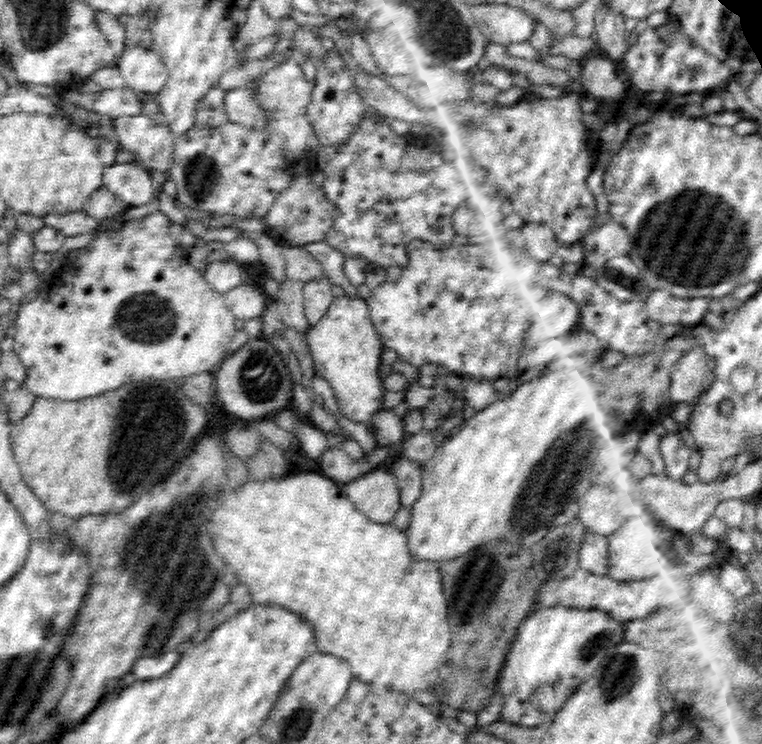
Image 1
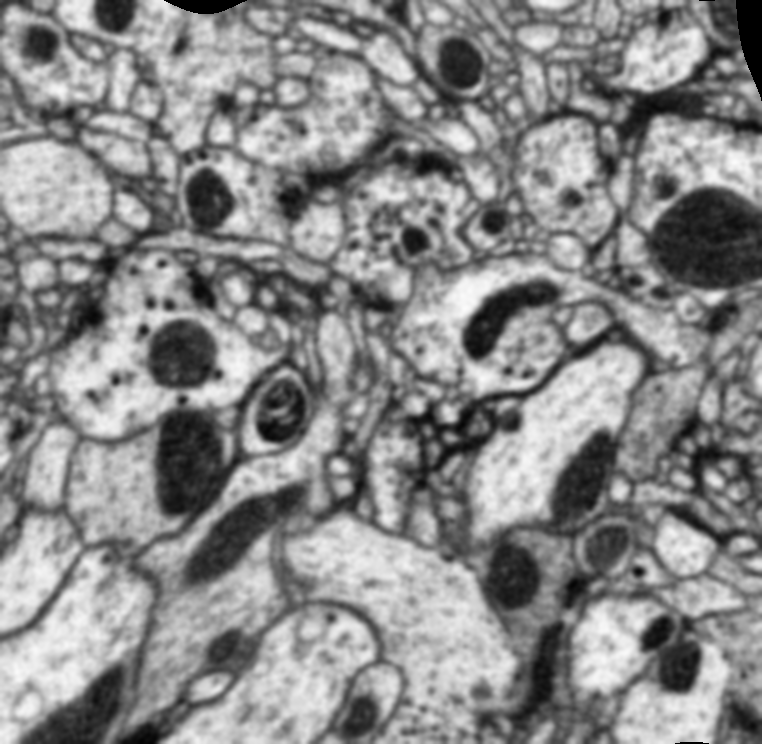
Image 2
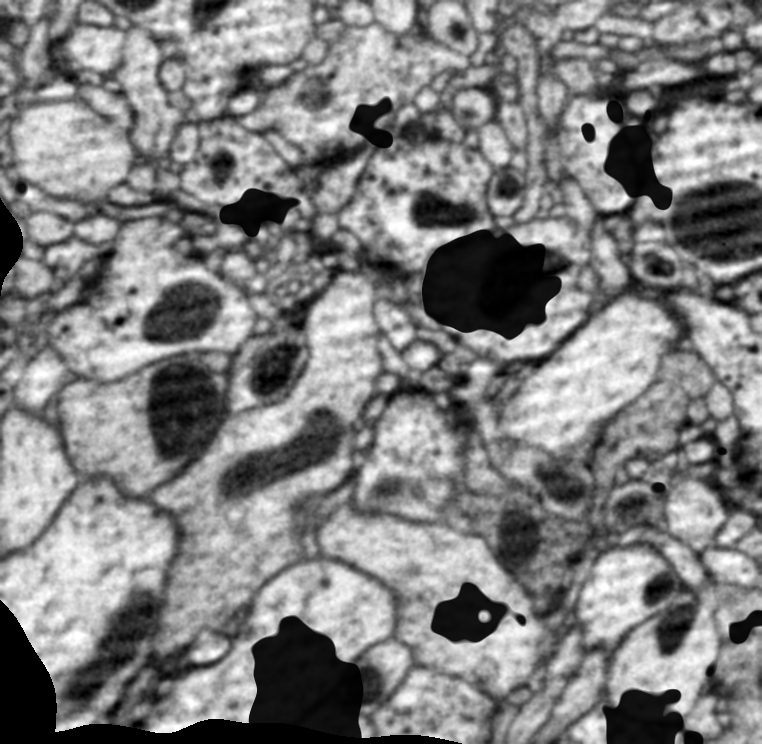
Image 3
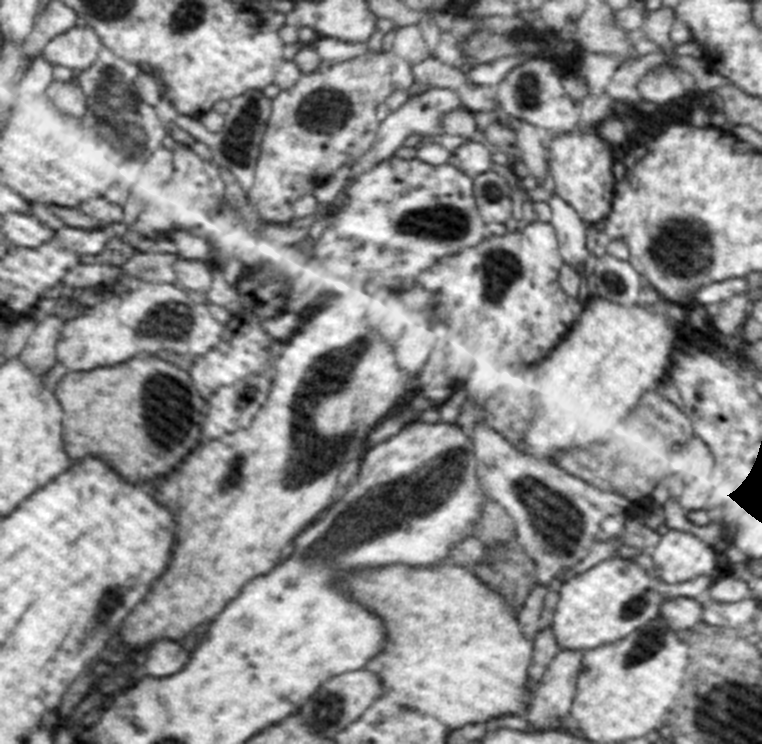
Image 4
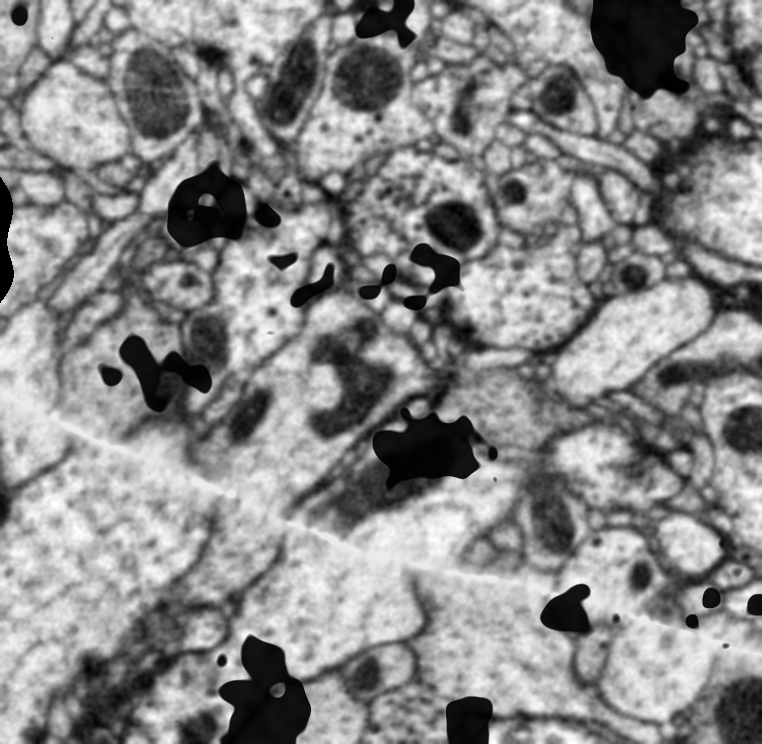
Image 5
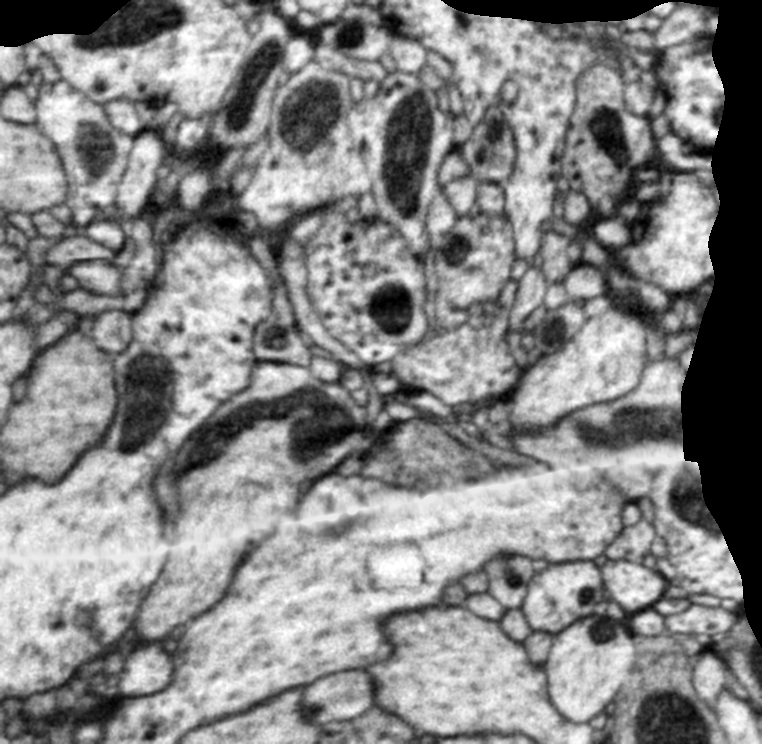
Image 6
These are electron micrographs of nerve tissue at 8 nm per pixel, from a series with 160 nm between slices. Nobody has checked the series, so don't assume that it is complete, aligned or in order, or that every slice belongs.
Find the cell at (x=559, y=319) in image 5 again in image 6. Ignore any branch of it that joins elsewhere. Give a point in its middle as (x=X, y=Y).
(x=462, y=366)

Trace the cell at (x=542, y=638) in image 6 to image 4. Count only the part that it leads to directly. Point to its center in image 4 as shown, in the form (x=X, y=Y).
(x=548, y=707)

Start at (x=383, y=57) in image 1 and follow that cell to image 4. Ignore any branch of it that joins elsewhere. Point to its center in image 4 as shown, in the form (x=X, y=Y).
(x=345, y=16)

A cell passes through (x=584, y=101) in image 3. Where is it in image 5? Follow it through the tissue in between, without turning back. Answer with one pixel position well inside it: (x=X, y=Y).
(x=621, y=197)

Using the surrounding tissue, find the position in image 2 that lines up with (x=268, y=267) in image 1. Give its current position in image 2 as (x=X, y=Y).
(x=285, y=291)

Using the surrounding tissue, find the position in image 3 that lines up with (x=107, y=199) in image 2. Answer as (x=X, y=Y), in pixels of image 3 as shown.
(x=119, y=162)

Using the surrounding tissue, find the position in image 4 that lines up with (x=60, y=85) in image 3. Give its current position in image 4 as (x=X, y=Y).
(x=30, y=83)

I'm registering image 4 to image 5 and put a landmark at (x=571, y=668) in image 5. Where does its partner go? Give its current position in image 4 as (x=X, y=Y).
(x=550, y=681)

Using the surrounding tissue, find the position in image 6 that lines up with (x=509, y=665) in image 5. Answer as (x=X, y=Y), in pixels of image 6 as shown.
(x=462, y=678)

